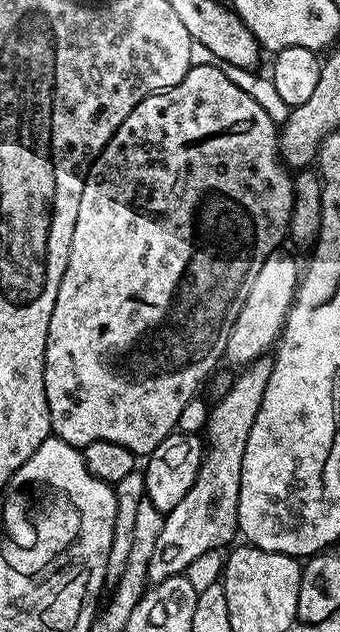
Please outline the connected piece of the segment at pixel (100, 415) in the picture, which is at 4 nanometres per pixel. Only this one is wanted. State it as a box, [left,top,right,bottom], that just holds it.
[44,63,294,457]

